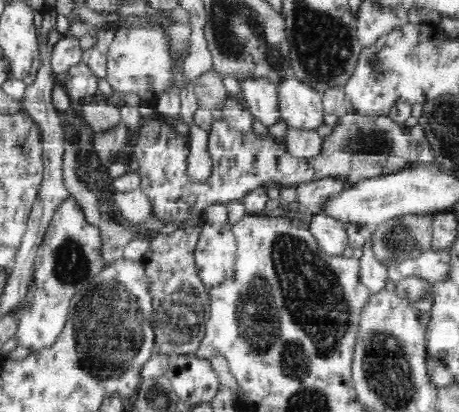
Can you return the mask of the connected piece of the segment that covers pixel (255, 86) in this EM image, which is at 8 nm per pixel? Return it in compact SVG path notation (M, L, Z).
M242 78L238 80L240 84L240 96L244 105L249 110L249 112L257 120L260 120L261 124L264 124L267 128L276 124L280 121L281 116L279 115L279 110L277 109L277 84L273 83L268 78Z

